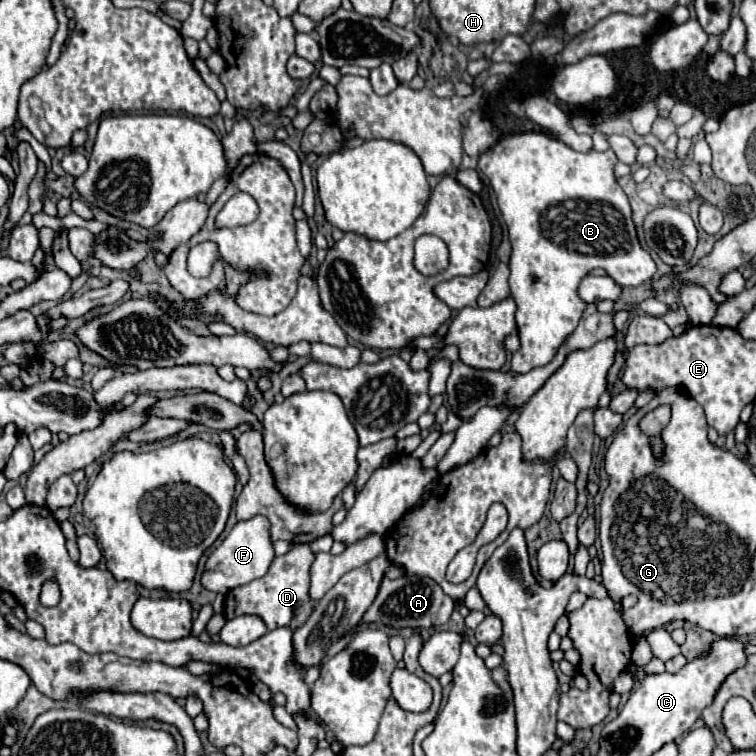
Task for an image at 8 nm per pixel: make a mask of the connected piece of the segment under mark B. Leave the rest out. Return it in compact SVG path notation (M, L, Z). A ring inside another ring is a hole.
M520 133L520 135L510 135L510 137L502 137L492 149L488 149L486 153L482 153L480 161L478 161L478 167L480 171L490 179L494 191L496 191L496 197L498 197L498 205L500 205L500 211L504 215L504 221L508 225L508 233L510 233L510 243L512 243L512 253L510 253L510 293L518 305L518 311L516 311L516 325L518 325L518 337L520 337L520 349L514 353L512 357L512 371L514 373L528 373L530 369L534 367L542 367L546 363L552 361L554 353L558 351L558 347L562 345L562 341L566 341L566 337L576 329L584 309L588 307L580 297L578 297L578 285L582 281L584 275L588 275L592 269L596 267L602 267L606 269L606 273L618 281L622 287L636 287L636 285L642 285L646 281L650 281L656 273L656 263L654 259L650 257L648 251L642 249L640 241L638 241L638 235L636 235L636 225L632 221L632 209L630 209L630 203L628 203L628 197L626 193L622 191L622 187L616 183L614 179L614 165L616 165L616 155L612 149L604 151L604 153L598 153L598 151L590 151L590 153L578 153L574 149L570 149L566 143L562 143L560 139L556 137L548 137L546 133ZM568 201L568 211L548 211L550 207L556 207L556 205L564 205Z

